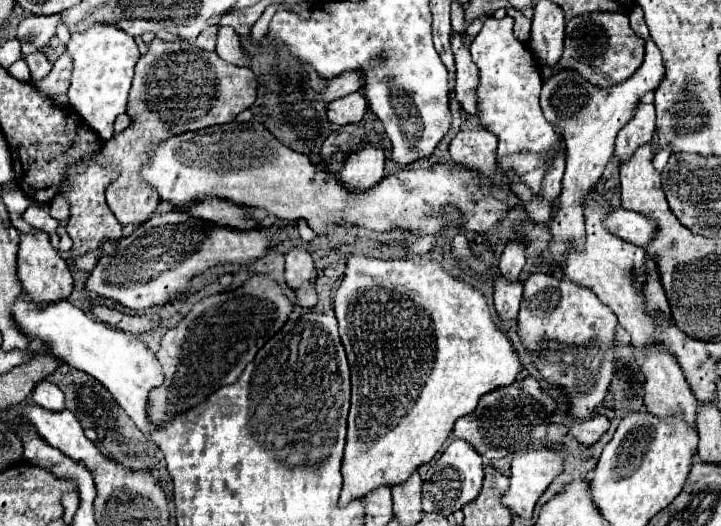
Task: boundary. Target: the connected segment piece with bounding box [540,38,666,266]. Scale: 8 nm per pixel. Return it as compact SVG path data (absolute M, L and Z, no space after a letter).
M646 38L646 56L644 62L640 66L640 70L636 70L636 74L632 74L632 78L628 78L622 84L610 86L610 88L602 88L602 86L592 86L588 80L582 80L580 74L576 70L558 70L552 76L548 76L542 84L542 94L540 94L540 106L544 112L544 118L554 126L554 130L564 138L566 144L566 174L562 180L562 192L558 196L558 214L554 216L554 222L550 222L550 230L552 230L552 242L550 242L550 258L548 264L558 266L566 248L574 246L580 248L584 244L584 218L582 218L582 200L584 194L600 180L608 160L614 154L614 138L618 134L618 130L632 118L632 110L638 106L640 98L650 92L656 90L660 86L660 82L664 80L666 68L664 68L664 60L662 60L662 52L660 48L654 44L652 38Z

